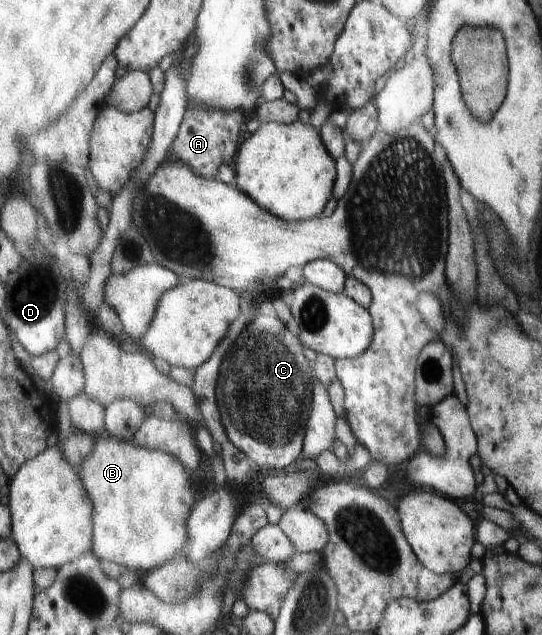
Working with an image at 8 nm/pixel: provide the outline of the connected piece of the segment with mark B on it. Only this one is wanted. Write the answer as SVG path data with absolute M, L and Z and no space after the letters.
M107 435L97 436L92 454L79 468L80 478L95 506L94 550L101 561L112 561L141 575L158 569L176 559L189 542L188 520L194 491L190 487L189 474L178 459L166 451L147 449L134 442L124 442Z

